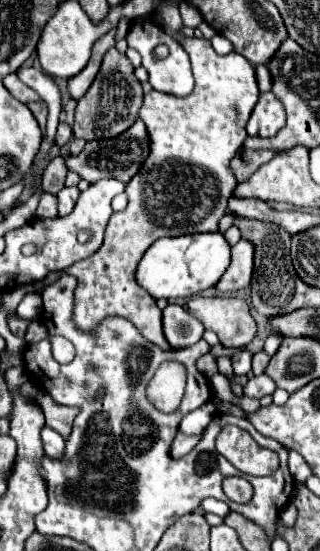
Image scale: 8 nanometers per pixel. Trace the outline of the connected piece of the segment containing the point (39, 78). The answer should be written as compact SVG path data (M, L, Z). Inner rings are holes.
M32 66L20 68L16 74L18 74L18 78L20 78L24 84L28 84L30 88L34 88L34 90L40 94L40 98L48 104L48 110L50 110L50 114L48 114L48 124L46 124L46 138L42 140L40 154L36 156L36 160L42 160L42 158L48 154L50 144L52 144L52 140L54 140L54 136L56 136L58 114L60 114L60 110L62 110L60 88L58 88L58 84L54 82L52 76L44 74L42 70L36 70L36 68L32 68Z

